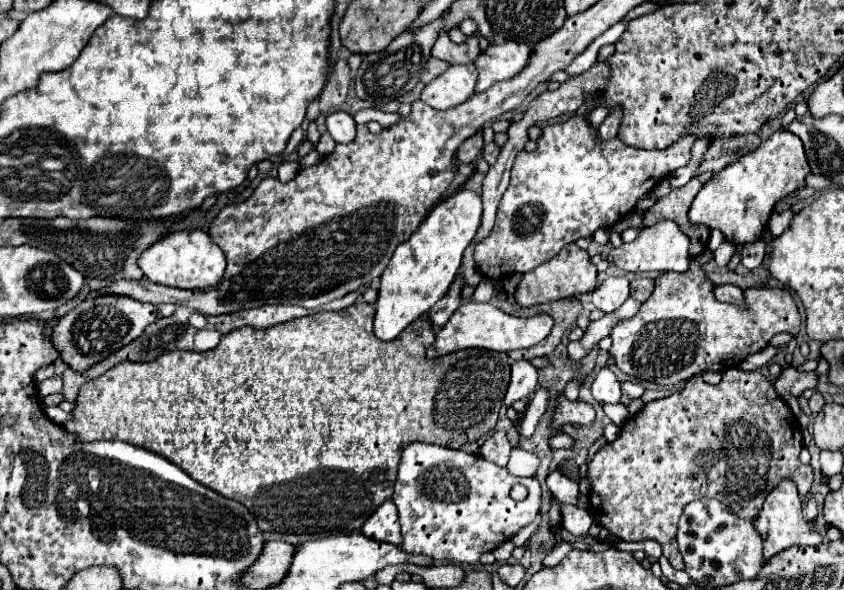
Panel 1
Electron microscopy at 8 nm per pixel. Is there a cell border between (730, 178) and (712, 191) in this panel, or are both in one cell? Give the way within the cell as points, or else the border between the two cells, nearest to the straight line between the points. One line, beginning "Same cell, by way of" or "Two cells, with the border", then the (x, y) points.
Same cell, by way of (721, 187)

